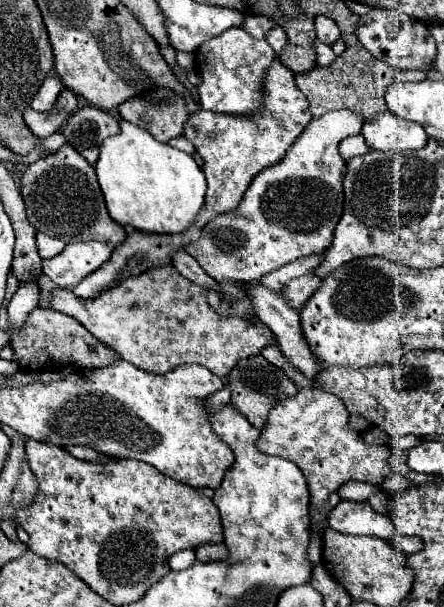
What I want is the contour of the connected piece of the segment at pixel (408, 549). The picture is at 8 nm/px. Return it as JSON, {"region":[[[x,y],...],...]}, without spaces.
{"region":[[[397,536],[395,540],[393,540],[393,544],[397,546],[397,550],[401,550],[405,556],[407,554],[413,554],[413,552],[417,552],[417,550],[421,550],[423,548],[423,542],[421,542],[421,538],[415,538],[415,536]]]}

